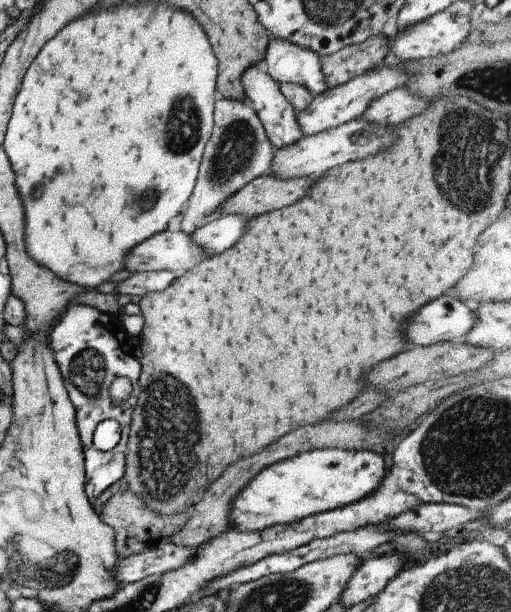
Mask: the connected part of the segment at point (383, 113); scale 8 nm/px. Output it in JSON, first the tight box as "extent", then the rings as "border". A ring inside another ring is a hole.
{"extent":[359,87,430,126],"border":[[[398,87],[371,100],[365,113],[359,118],[376,125],[393,126],[419,115],[429,104],[430,100],[424,100]]]}

